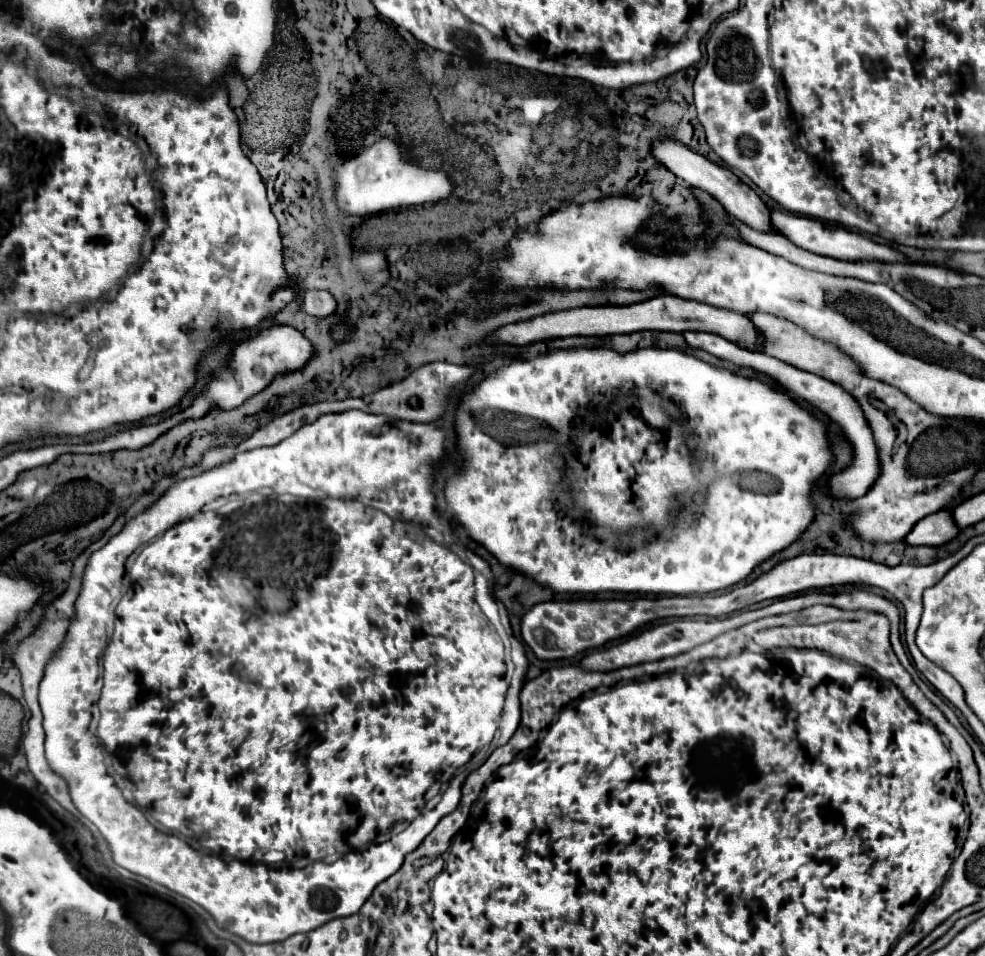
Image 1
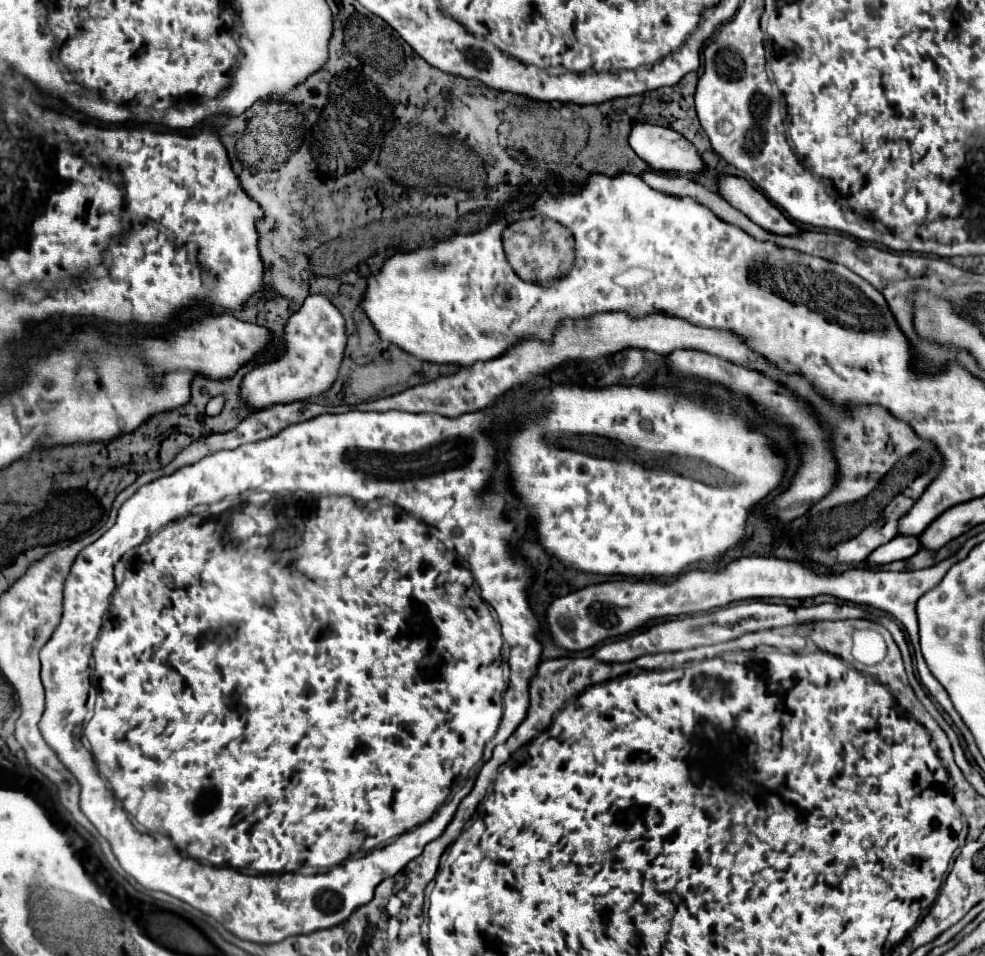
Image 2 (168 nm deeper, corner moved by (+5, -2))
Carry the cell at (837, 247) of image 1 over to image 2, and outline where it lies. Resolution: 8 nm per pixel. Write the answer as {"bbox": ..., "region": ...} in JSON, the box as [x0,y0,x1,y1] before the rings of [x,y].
{"bbox":[719,177,803,237],"region":[[[721,177],[719,179],[719,193],[741,213],[745,213],[753,223],[763,227],[769,233],[777,235],[791,235],[797,237],[803,233],[793,221],[789,221],[761,191],[753,189],[749,181],[741,177]]]}

